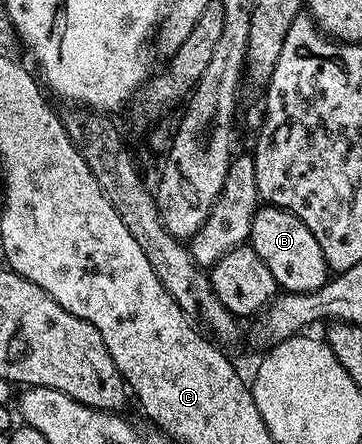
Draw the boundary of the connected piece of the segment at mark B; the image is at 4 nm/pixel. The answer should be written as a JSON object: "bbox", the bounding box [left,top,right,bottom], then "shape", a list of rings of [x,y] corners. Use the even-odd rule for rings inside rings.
{"bbox":[248,206,331,295],"shape":[[[258,206],[251,221],[248,246],[253,247],[255,253],[259,253],[263,265],[271,269],[271,277],[275,277],[282,292],[295,295],[311,293],[328,283],[331,278],[329,266],[323,257],[323,249],[319,249],[319,241],[315,241],[311,229],[307,229],[307,225],[299,221],[299,217],[281,207]]]}

